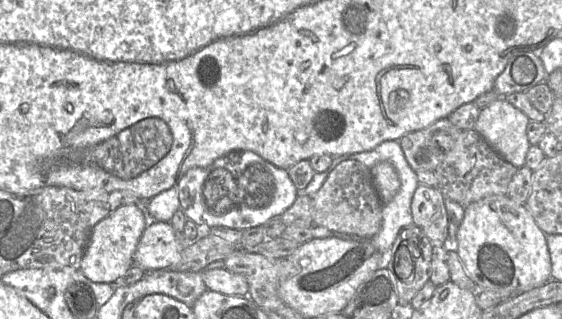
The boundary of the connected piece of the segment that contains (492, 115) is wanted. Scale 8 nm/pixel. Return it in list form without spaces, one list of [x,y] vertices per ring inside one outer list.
[[[504,98],[481,109],[474,130],[507,162],[517,168],[525,165],[530,147],[527,138],[529,118]]]

